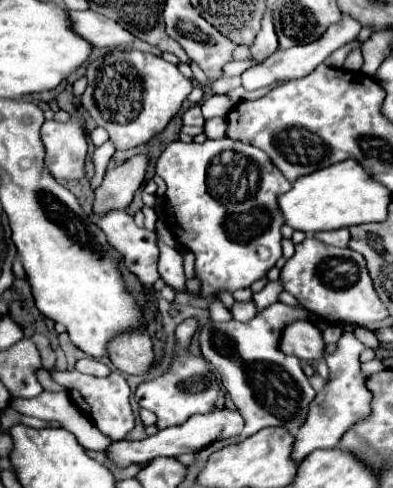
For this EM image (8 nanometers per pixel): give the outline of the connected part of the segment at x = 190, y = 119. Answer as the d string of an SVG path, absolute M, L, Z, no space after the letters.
M200 105L190 107L190 109L184 113L182 121L184 121L184 125L198 125L198 127L202 127L202 125L204 125L204 117L202 117L202 113L200 113Z

